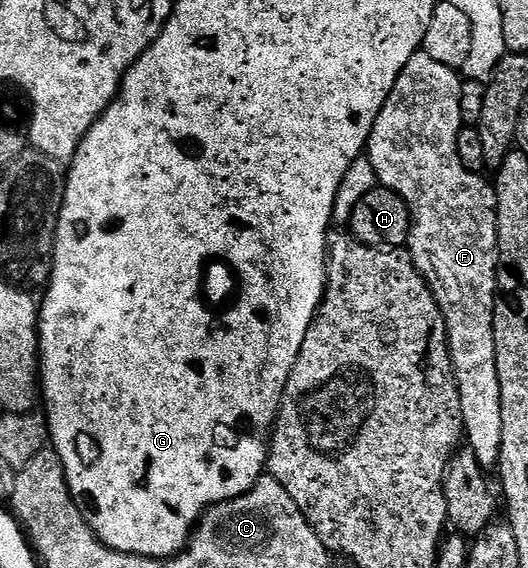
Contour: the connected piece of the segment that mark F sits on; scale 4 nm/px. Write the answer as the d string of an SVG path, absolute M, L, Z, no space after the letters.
M424 50L416 52L403 66L403 74L395 82L383 110L379 110L379 118L375 118L375 126L369 135L367 145L367 159L377 172L377 182L382 188L390 188L395 194L399 194L407 202L409 213L413 219L413 225L409 231L409 243L407 251L413 257L413 264L419 270L419 274L429 283L429 289L433 291L435 302L445 319L447 326L447 338L449 339L449 349L451 350L451 362L455 370L455 378L459 386L459 402L463 402L463 426L465 427L465 440L467 447L479 458L479 466L486 470L493 470L500 465L501 447L503 446L503 406L501 405L501 395L499 394L499 366L495 366L495 302L497 301L497 195L492 183L484 175L468 172L459 162L459 150L455 150L455 142L459 138L463 127L460 116L460 92L463 83L458 69L443 66L443 62L435 62L431 54Z

